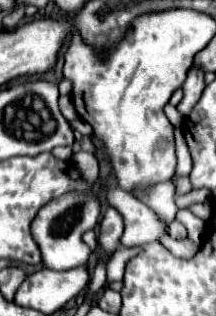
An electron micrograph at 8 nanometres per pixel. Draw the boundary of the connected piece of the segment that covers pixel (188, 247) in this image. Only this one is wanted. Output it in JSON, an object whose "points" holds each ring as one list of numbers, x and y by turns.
{"points":[[164,234,164,236,160,238,160,244,166,246,168,250,172,250,172,254,176,254,176,256,180,256,180,258,192,258,194,252,198,250,190,240,178,242,178,240,172,240,168,234]]}

